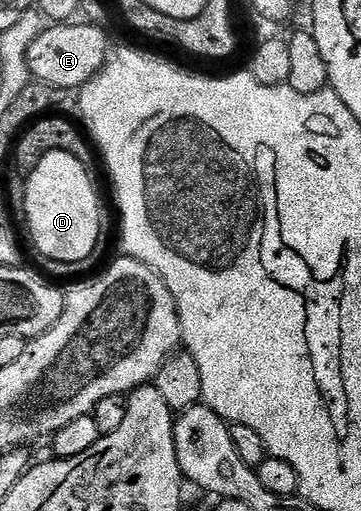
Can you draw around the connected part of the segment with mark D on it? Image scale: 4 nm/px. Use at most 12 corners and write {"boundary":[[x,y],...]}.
{"boundary":[[53,151],[25,180],[26,223],[43,260],[99,250],[91,172]]}

